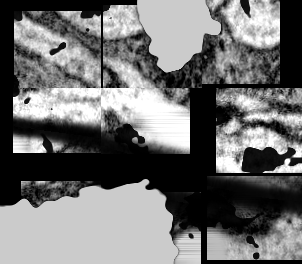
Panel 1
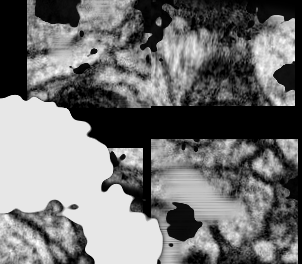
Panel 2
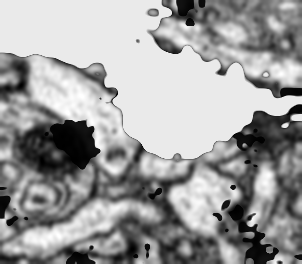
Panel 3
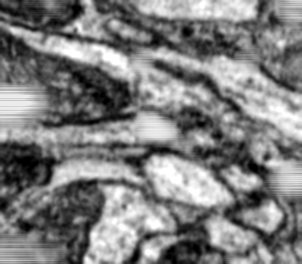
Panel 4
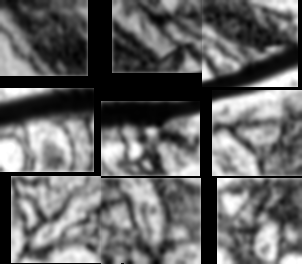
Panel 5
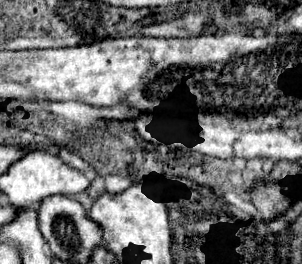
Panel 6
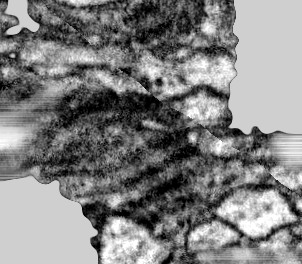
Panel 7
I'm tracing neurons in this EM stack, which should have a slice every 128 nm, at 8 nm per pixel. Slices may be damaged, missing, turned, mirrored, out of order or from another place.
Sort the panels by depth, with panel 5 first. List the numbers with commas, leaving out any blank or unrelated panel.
5, 3, 2, 4, 6, 7, 1

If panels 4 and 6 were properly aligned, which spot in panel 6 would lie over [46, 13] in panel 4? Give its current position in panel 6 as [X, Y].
[240, 16]

